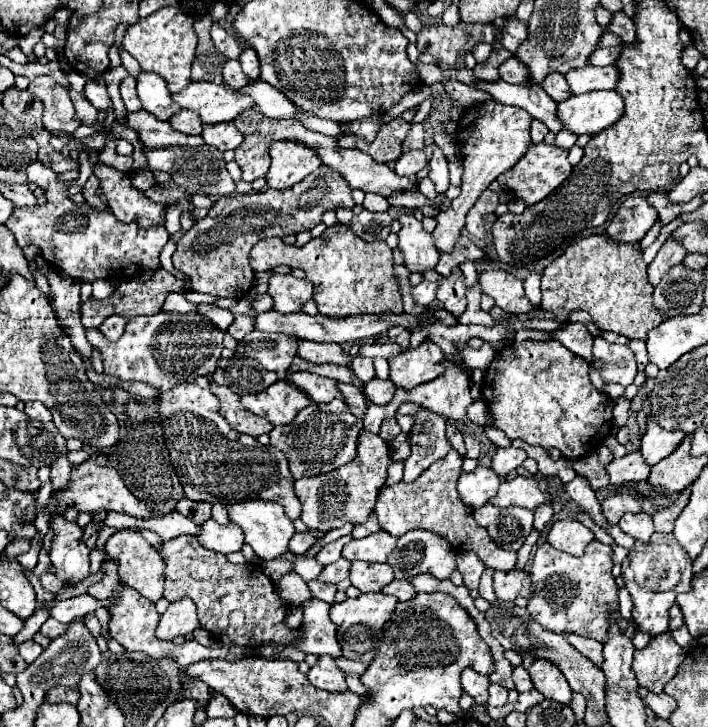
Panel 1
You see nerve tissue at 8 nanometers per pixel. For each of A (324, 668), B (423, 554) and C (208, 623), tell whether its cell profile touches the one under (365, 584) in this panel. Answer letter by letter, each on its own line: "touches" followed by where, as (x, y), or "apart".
A: apart
B: touches (391, 568)
C: apart

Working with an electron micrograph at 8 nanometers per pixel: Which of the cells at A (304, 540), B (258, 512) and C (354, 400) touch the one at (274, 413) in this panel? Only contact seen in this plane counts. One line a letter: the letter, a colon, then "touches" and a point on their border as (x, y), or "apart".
A: apart
B: apart
C: apart

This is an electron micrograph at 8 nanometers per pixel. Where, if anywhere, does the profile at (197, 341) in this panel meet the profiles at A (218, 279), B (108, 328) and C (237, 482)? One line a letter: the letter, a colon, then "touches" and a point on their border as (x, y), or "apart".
A: apart
B: touches (116, 339)
C: touches (183, 382)

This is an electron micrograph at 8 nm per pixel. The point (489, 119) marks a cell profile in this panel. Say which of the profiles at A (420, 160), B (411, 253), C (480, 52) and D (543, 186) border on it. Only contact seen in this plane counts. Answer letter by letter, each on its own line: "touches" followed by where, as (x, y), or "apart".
A: apart
B: touches (434, 242)
C: apart
D: touches (516, 163)

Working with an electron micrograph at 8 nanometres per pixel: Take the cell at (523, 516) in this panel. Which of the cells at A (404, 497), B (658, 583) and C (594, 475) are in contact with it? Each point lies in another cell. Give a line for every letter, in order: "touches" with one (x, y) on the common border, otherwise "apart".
A: touches (489, 534)
B: apart
C: apart

